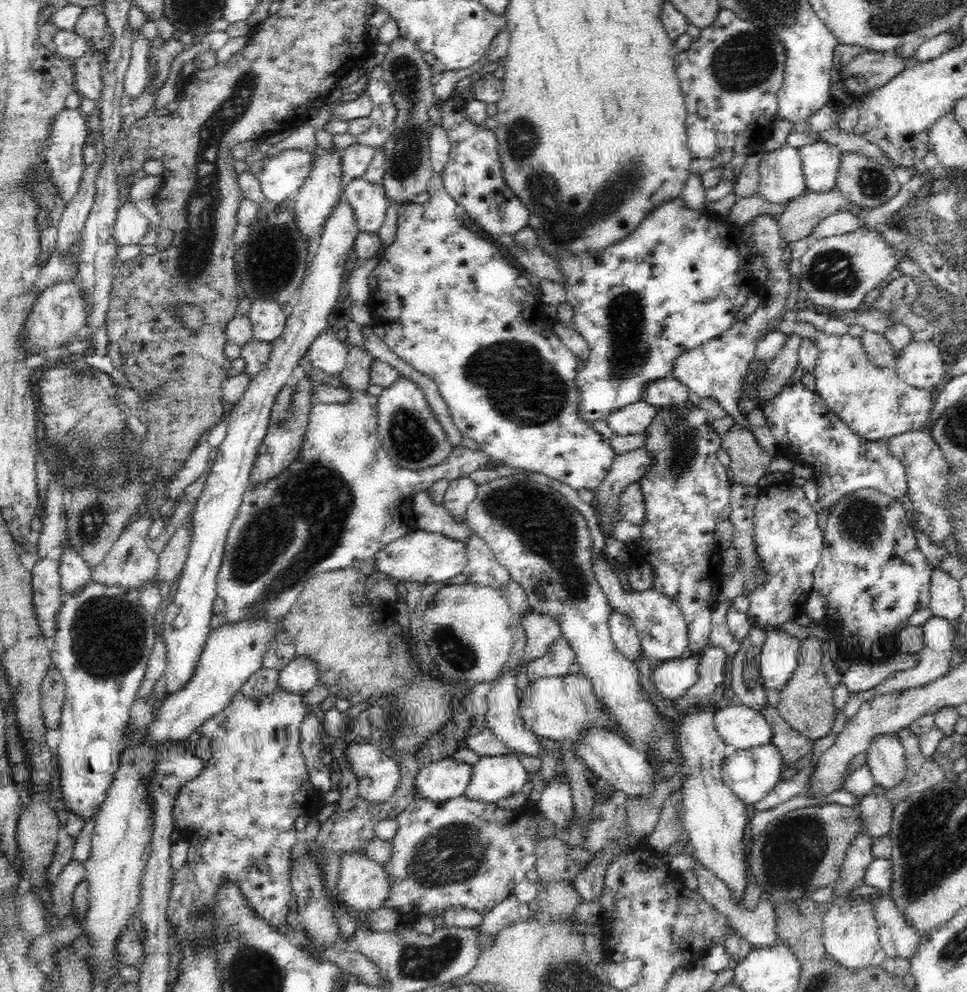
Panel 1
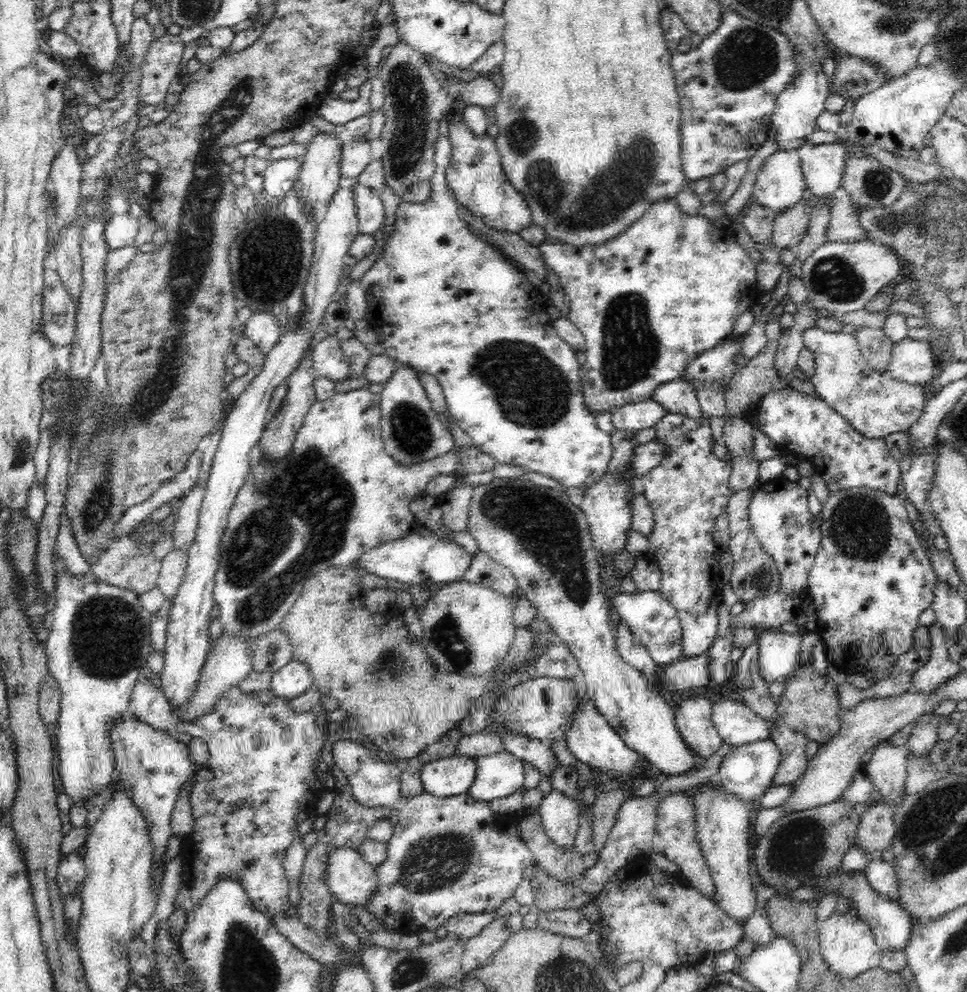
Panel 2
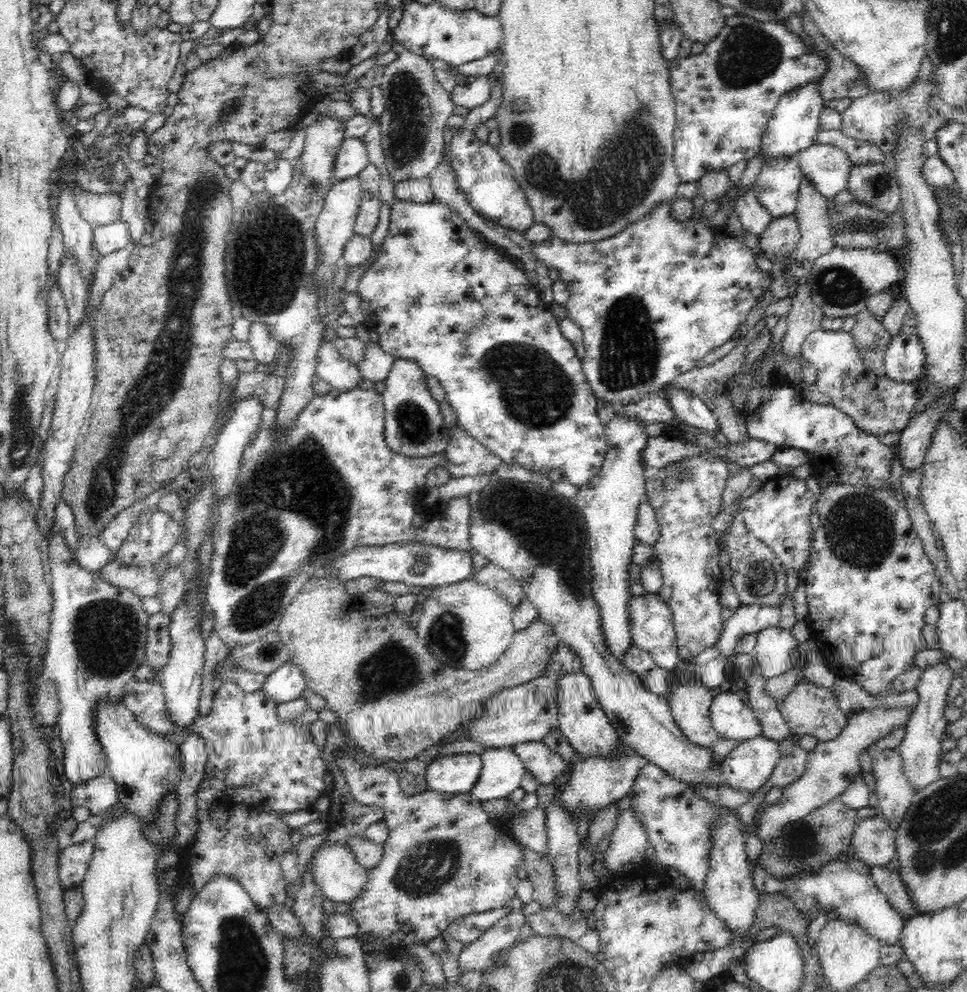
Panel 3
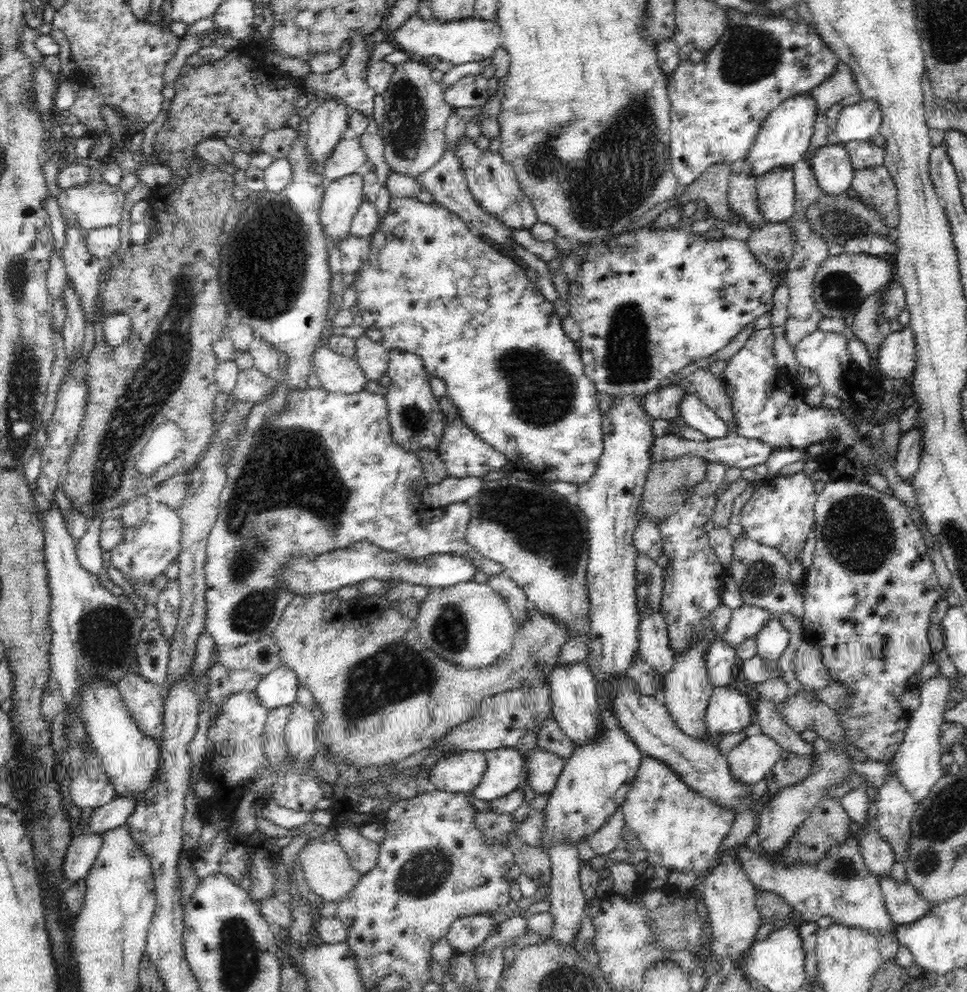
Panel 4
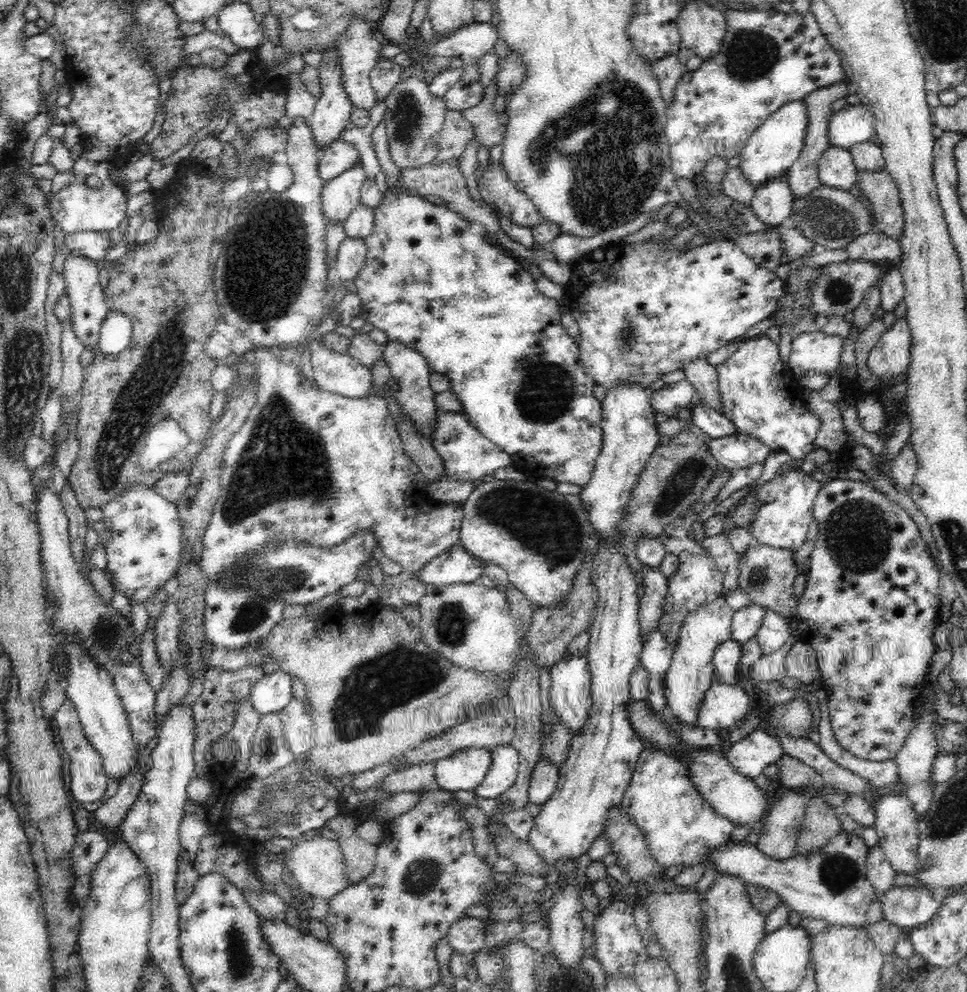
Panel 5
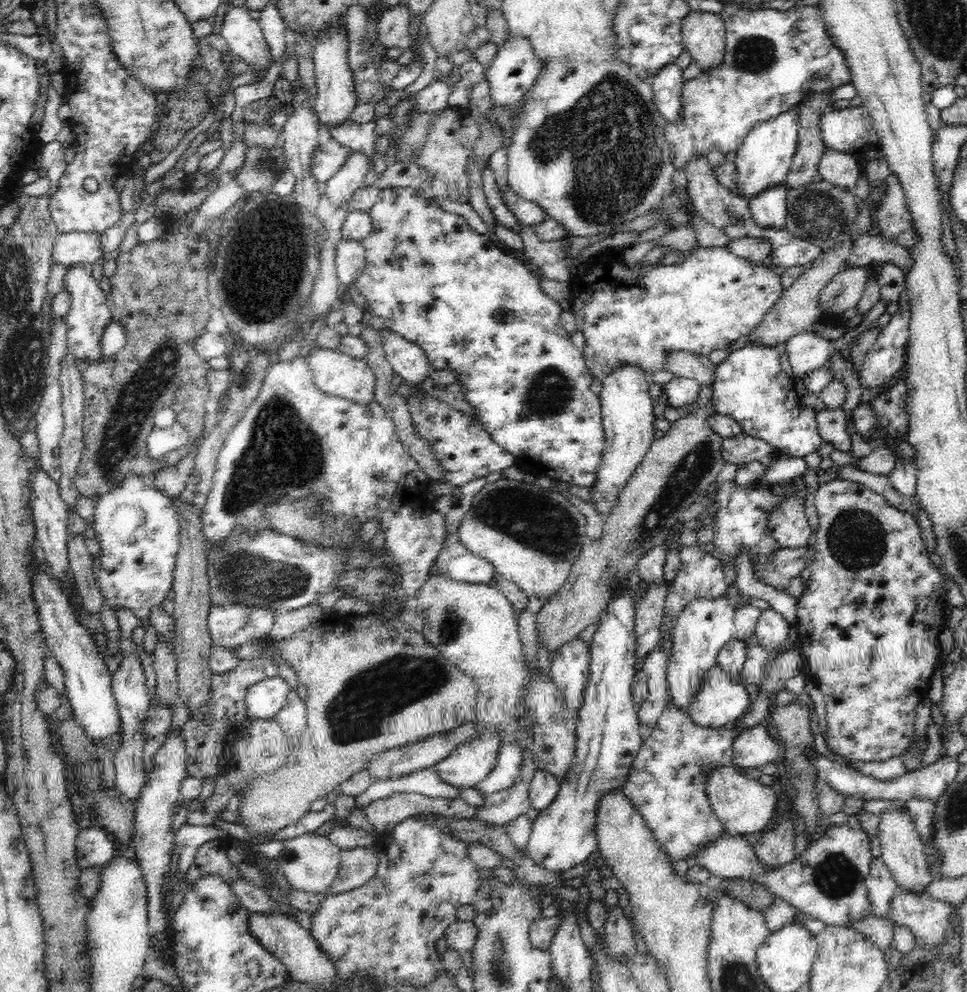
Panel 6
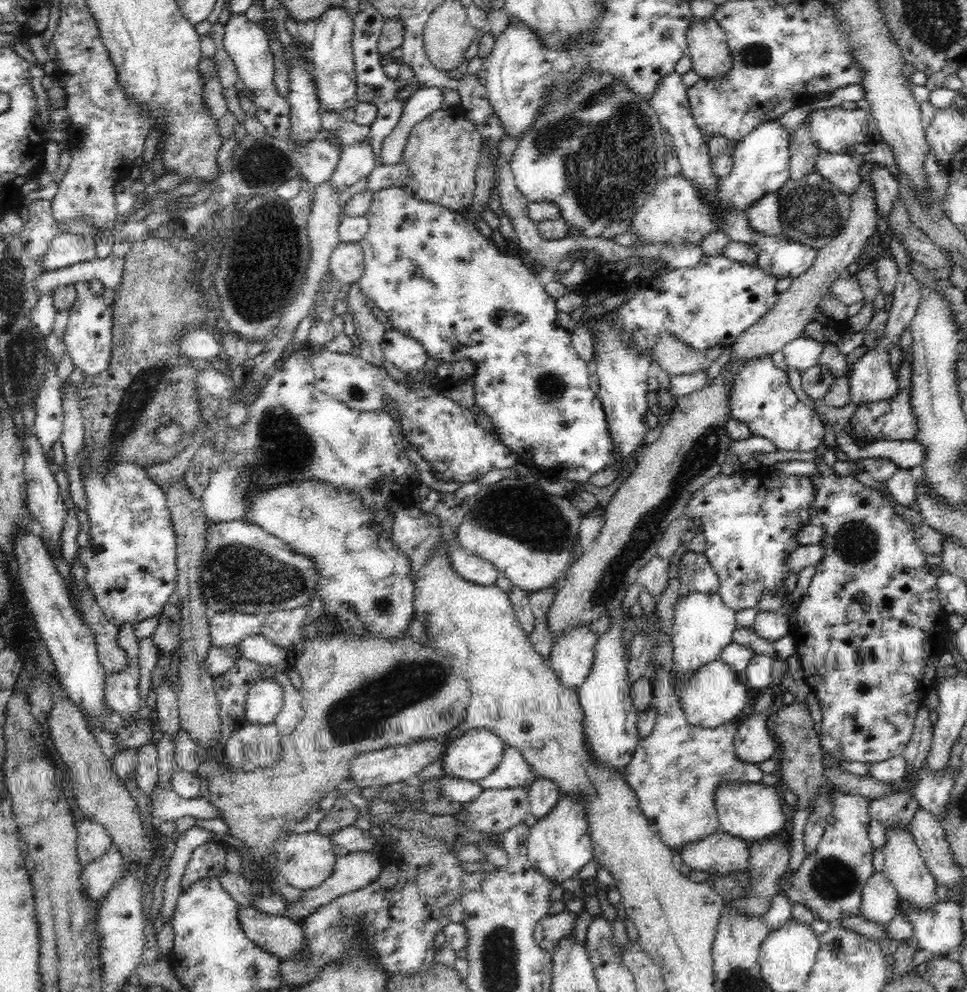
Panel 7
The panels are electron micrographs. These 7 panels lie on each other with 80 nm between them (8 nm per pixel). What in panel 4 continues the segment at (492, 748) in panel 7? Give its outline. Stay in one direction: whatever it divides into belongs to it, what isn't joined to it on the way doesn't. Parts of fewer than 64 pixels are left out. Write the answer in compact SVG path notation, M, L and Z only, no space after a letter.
M484 751L452 752L431 766L428 777L436 790L471 793L480 784L486 765Z

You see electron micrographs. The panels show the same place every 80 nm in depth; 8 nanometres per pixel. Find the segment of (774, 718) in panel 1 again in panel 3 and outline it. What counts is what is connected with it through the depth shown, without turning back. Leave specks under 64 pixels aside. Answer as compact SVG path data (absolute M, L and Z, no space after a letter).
M788 736L778 742L781 757L772 772L772 776L764 784L763 792L768 791L772 786L784 788L803 775L809 754L808 751L800 747L799 737Z

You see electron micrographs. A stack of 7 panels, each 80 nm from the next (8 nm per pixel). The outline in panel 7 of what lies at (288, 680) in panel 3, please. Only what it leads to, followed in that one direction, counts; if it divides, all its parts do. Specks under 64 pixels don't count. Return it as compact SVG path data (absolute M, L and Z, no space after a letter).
M260 679L249 689L245 702L245 718L248 723L270 725L284 704L284 689L276 679Z

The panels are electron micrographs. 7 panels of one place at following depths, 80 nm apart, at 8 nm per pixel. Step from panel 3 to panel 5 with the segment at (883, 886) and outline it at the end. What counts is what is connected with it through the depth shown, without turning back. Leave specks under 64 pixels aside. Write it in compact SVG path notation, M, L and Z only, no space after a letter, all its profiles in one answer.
M892 885L881 898L885 919L902 930L924 926L935 917L940 899L924 887Z

